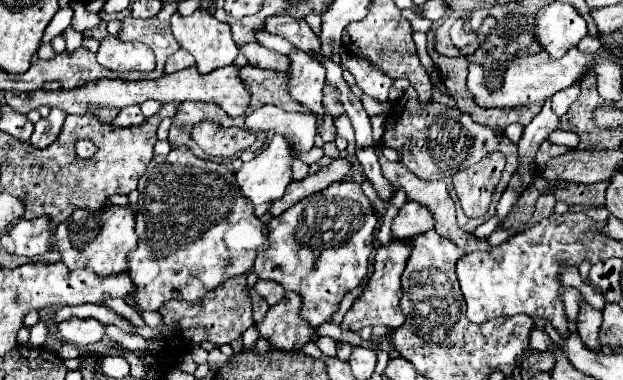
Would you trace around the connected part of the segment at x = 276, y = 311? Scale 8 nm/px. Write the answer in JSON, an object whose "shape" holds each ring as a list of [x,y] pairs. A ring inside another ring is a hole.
{"shape":[[[287,292],[287,302],[281,300],[279,304],[271,306],[265,320],[259,322],[259,334],[269,338],[273,346],[281,350],[297,350],[307,342],[317,338],[315,328],[301,320],[301,298],[297,292]]]}

